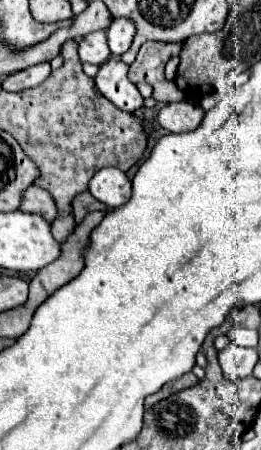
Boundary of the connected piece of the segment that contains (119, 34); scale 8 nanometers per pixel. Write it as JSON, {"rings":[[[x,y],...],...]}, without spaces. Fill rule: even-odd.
{"rings":[[[126,18],[112,20],[110,26],[106,28],[106,38],[108,38],[110,52],[114,56],[124,54],[130,48],[130,44],[134,40],[134,34],[136,34],[136,26],[132,24],[132,20],[126,20]]]}

